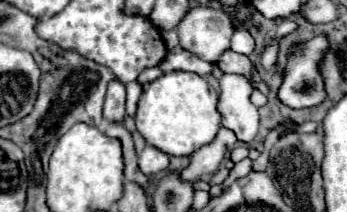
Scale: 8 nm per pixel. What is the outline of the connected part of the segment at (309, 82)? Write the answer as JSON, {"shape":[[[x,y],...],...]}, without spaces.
{"shape":[[[316,36],[308,44],[292,52],[286,66],[284,84],[278,98],[290,108],[310,108],[326,98],[324,82],[318,72],[322,56],[328,52],[326,36]]]}

